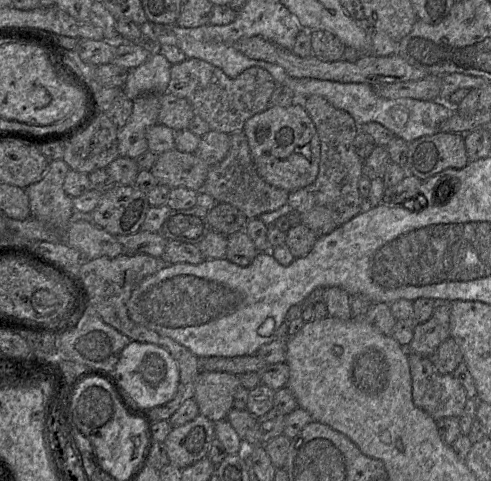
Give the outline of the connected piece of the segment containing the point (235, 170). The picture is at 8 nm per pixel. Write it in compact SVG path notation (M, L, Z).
M243 131L230 134L229 151L221 162L210 166L202 191L212 196L217 203L236 207L248 219L259 218L264 213L281 208L288 203L289 196L289 192L268 184L257 173Z

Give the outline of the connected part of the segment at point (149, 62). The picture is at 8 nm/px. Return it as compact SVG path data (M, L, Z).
M157 50L141 65L129 69L122 92L131 100L146 94L167 92L172 64Z

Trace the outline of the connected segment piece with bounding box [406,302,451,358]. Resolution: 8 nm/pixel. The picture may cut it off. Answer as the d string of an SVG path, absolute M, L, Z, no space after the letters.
M439 302L429 320L418 323L406 347L408 353L429 357L450 337L451 302Z

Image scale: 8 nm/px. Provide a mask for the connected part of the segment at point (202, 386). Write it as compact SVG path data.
M201 371L191 386L190 396L196 401L200 414L217 422L226 419L233 409L234 397L240 387L237 375Z

